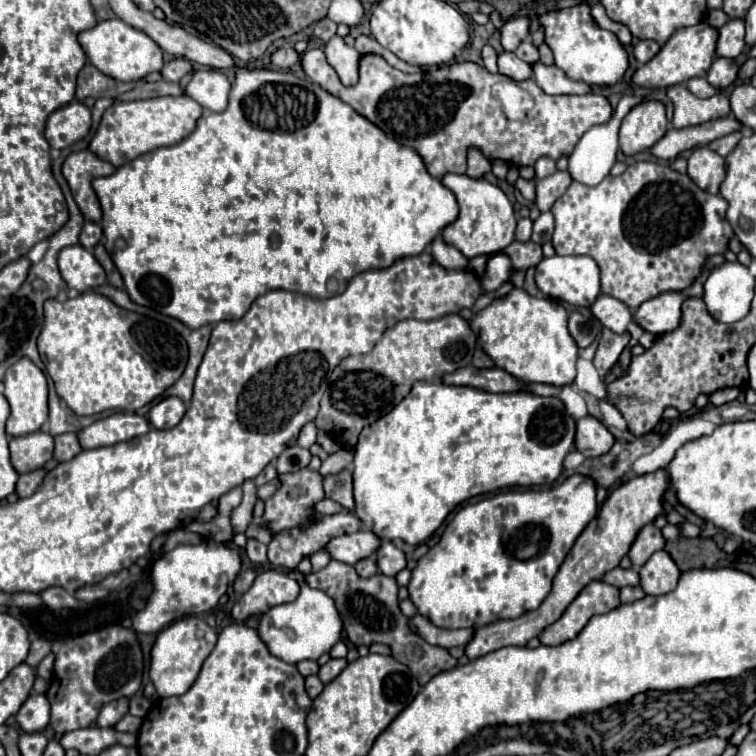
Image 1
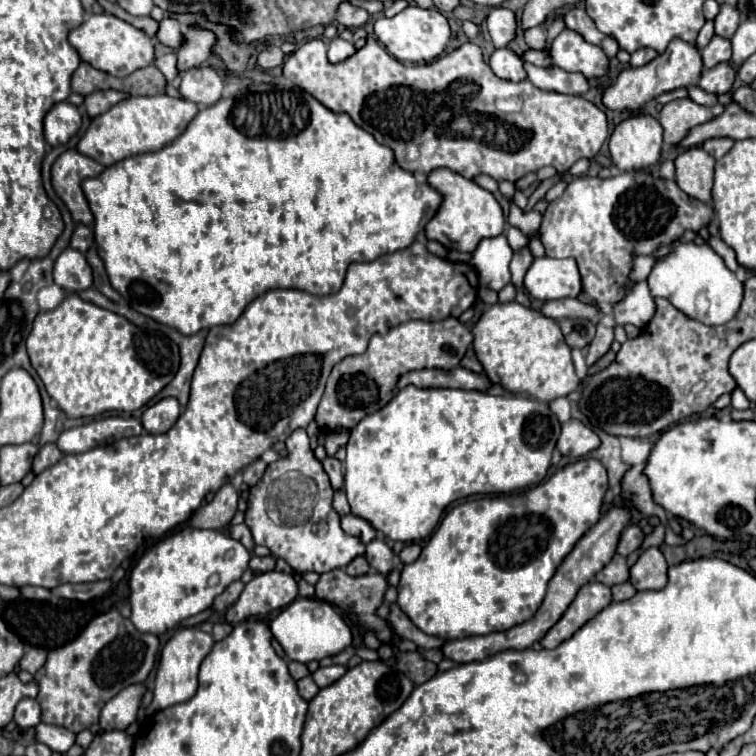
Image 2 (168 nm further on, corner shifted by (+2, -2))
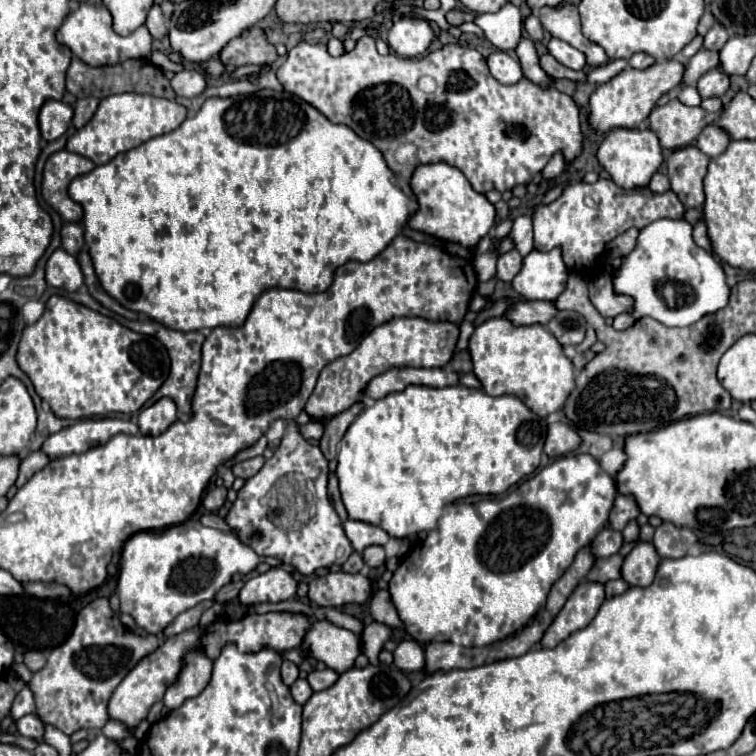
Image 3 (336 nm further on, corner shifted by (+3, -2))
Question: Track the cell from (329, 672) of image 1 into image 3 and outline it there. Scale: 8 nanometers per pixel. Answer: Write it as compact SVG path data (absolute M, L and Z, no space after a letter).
M326 667L326 669L314 669L314 671L310 671L310 675L308 675L308 683L310 683L310 687L312 687L314 691L322 691L322 689L328 689L330 685L334 685L338 677L340 677L340 675L338 675L336 671L330 671L328 667Z

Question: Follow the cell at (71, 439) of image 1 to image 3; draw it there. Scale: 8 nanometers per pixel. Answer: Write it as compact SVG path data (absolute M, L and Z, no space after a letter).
M34 451L34 453L30 453L28 457L24 457L24 459L22 459L22 465L20 465L20 475L18 475L16 485L22 487L36 471L44 469L44 467L48 465L48 461L50 461L50 457L48 457L46 453L42 453L42 451Z

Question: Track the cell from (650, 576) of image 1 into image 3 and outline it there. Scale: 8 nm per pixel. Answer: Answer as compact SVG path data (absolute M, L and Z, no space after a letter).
M638 541L638 545L626 555L622 565L622 579L632 587L648 587L654 581L660 555L652 543Z

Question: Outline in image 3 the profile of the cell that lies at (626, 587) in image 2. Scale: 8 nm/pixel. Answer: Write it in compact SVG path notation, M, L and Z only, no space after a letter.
M624 579L610 581L610 583L606 583L606 597L610 599L610 597L614 597L614 595L622 595L622 593L628 591L628 587L630 587L630 585L628 585Z

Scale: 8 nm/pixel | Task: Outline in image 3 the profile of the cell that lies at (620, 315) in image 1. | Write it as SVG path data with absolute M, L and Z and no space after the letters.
M524 301L516 303L512 315L506 313L506 317L512 319L516 325L546 325L556 313L558 307L554 307L554 301Z

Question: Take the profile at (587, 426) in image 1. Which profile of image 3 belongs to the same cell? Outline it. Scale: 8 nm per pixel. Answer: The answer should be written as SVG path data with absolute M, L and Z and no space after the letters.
M550 423L544 453L550 459L556 459L566 453L572 453L580 443L582 443L582 437L568 423Z

